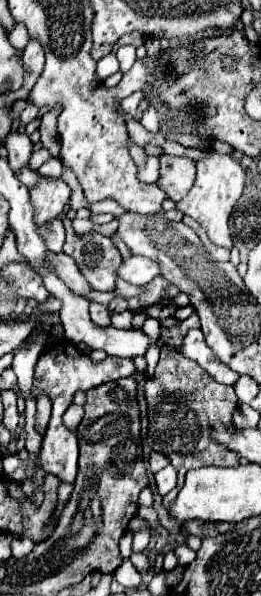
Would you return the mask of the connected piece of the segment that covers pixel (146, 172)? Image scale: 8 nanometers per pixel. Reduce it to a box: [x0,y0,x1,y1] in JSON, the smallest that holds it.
[138,156,158,184]

